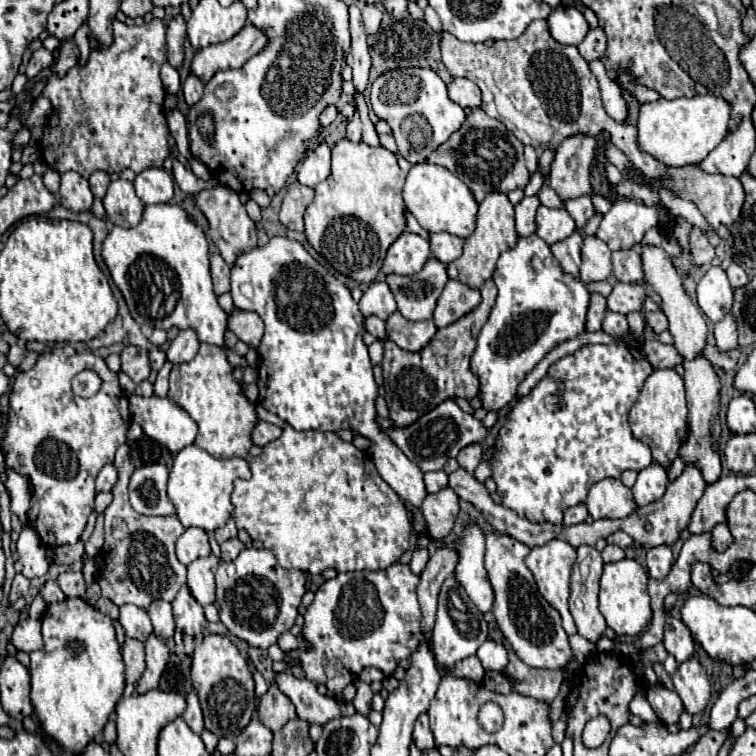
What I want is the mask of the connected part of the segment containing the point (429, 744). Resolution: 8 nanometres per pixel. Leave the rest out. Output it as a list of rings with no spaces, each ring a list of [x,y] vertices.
[[[420,714],[418,722],[414,724],[414,744],[424,750],[424,748],[434,748],[434,736],[428,726],[428,714]]]

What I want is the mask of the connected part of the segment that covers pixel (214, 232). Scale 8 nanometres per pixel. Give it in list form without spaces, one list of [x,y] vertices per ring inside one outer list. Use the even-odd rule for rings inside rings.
[[[214,186],[210,190],[198,192],[194,196],[194,202],[196,202],[196,208],[200,208],[200,212],[206,216],[208,228],[210,228],[208,234],[212,242],[218,246],[220,256],[226,260],[228,266],[234,266],[234,258],[238,258],[238,254],[244,254],[246,250],[252,250],[256,246],[256,226],[246,214],[246,208],[242,206],[236,192],[232,192],[226,186]]]

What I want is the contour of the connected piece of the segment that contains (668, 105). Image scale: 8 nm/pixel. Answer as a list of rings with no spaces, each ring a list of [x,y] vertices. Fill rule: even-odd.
[[[694,96],[694,98],[660,98],[640,106],[638,114],[638,148],[666,166],[690,166],[698,164],[710,154],[728,134],[730,104],[716,96]]]

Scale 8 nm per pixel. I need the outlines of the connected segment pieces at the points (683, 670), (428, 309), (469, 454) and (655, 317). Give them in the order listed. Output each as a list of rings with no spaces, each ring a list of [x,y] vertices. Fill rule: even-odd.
[[[692,656],[682,662],[672,680],[678,696],[682,698],[684,710],[690,714],[700,714],[710,700],[710,680],[698,658]]]
[[[430,258],[424,268],[412,276],[388,274],[386,284],[396,298],[398,312],[410,320],[430,320],[436,300],[448,282],[446,266]]]
[[[474,444],[474,446],[466,446],[466,448],[462,448],[456,460],[458,460],[458,464],[460,464],[466,472],[472,474],[472,472],[476,470],[476,466],[480,464],[480,460],[482,460],[482,448],[480,448],[480,444]]]
[[[658,310],[658,312],[648,312],[646,316],[648,316],[648,324],[654,328],[656,334],[660,334],[662,330],[668,328],[668,320],[666,320],[666,316],[662,314],[662,310]]]

